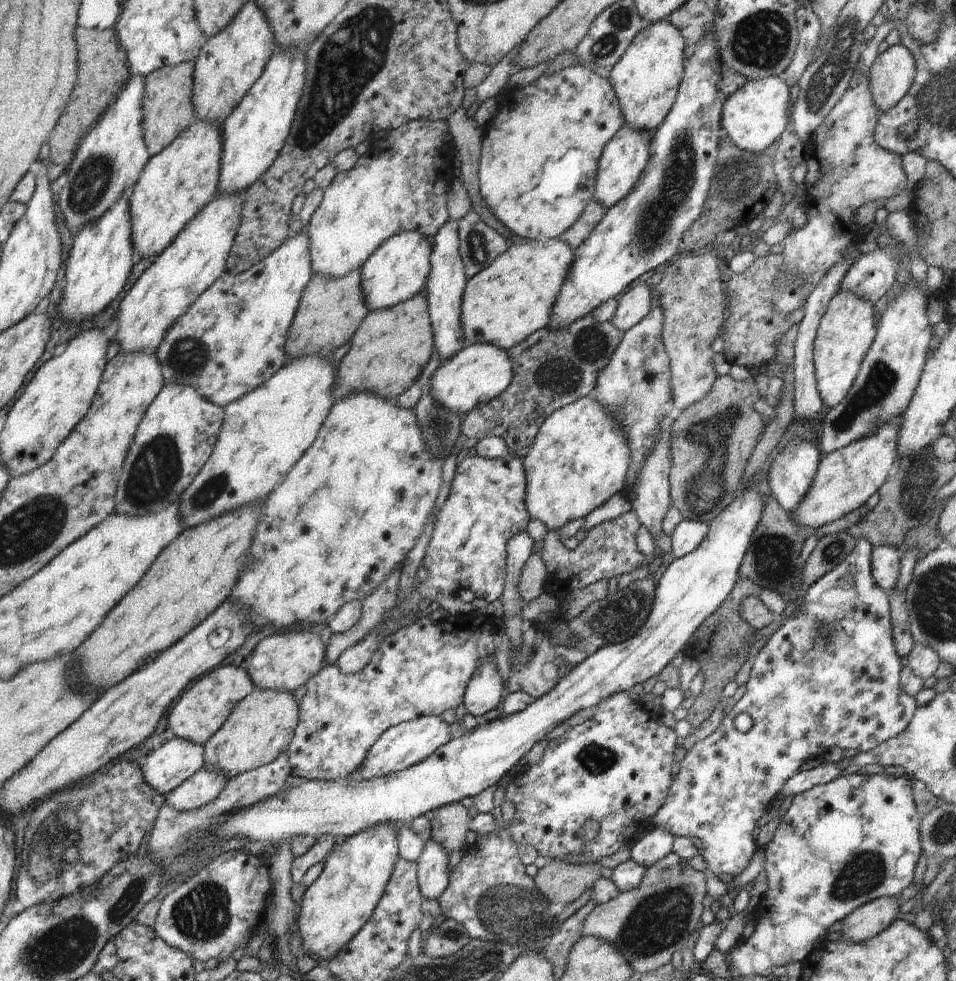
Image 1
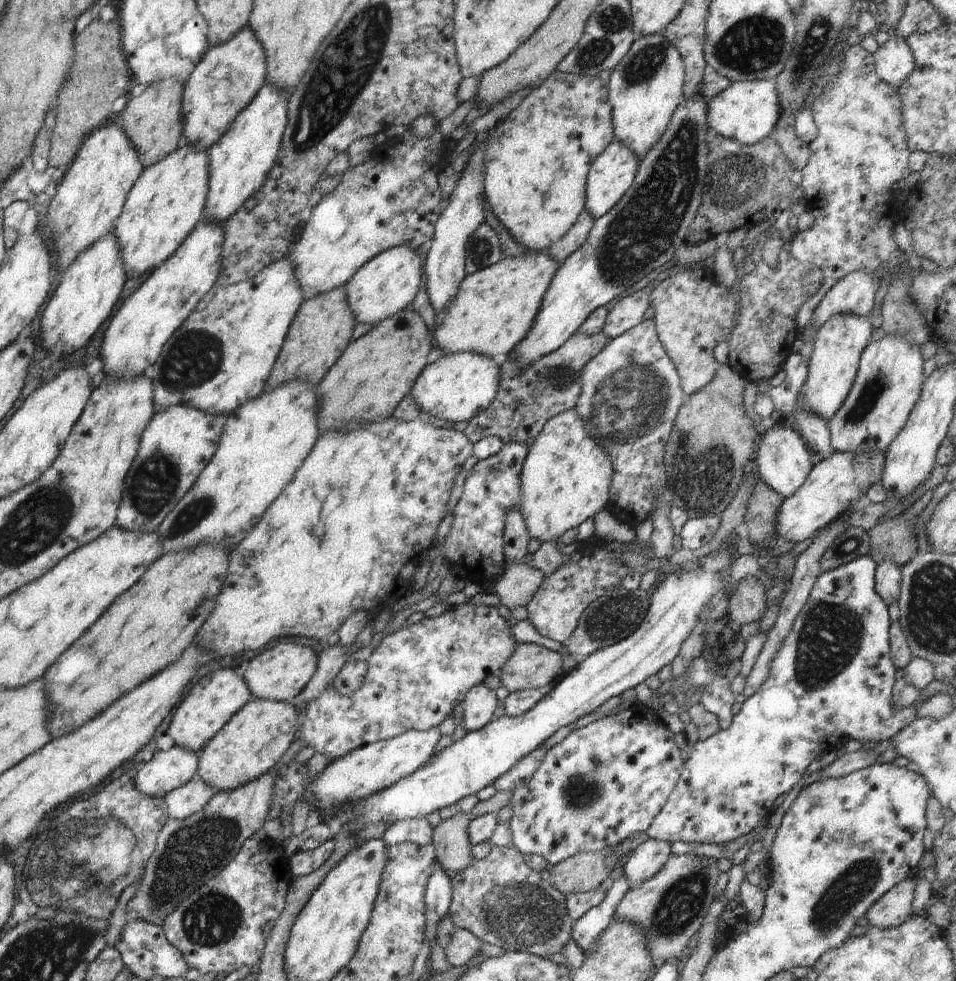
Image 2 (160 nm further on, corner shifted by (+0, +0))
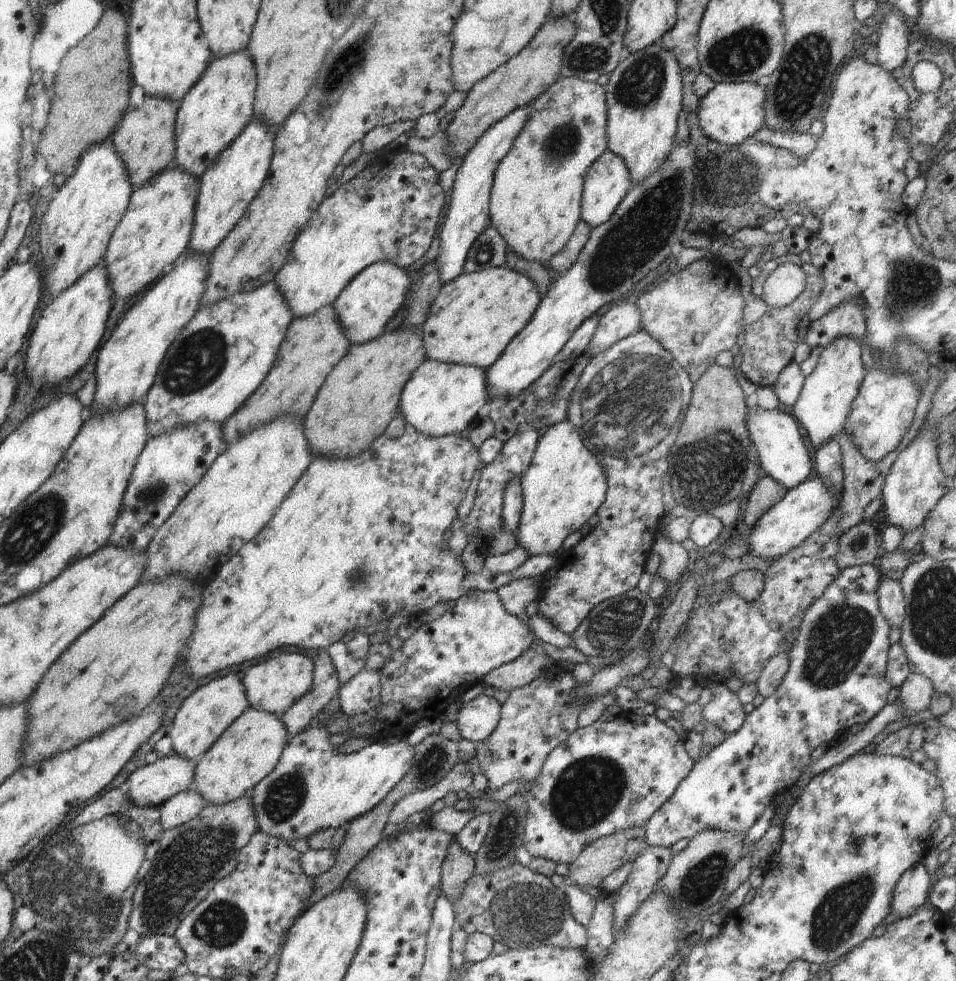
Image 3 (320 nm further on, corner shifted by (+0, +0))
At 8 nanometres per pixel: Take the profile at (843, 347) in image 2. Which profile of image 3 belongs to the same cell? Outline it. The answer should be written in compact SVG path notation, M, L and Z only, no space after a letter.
M834 339L820 354L816 368L806 377L798 400L793 404L793 415L806 428L815 449L835 439L845 430L852 401L858 394L866 373L867 355L856 339Z

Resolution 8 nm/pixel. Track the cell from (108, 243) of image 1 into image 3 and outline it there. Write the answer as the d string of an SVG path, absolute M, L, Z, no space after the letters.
M102 260L42 311L30 336L24 362L28 382L34 384L38 380L42 386L52 388L82 370L94 350L102 344L106 321L112 308L111 288Z

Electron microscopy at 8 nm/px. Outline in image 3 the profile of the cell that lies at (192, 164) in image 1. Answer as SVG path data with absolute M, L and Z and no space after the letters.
M172 164L131 194L128 210L116 225L103 258L113 306L160 280L164 266L174 264L186 252L198 191L199 181Z

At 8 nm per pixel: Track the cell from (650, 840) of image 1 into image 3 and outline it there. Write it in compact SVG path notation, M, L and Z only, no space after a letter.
M648 847L636 860L633 862L628 880L617 893L611 895L613 899L613 919L612 932L615 942L625 932L631 916L637 911L639 906L647 899L657 888L660 879L667 873L671 861L671 850L666 847Z

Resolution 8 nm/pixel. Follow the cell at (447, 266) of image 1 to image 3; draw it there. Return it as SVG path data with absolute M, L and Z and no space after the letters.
M531 104L513 110L493 124L468 151L457 171L452 188L450 209L442 227L439 253L434 262L441 272L441 281L447 283L464 272L468 251L481 232L491 226L490 193L499 162L510 152L514 140L523 131L531 114Z

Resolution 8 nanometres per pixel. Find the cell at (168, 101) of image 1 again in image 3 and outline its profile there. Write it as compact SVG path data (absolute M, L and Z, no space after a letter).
M144 97L142 108L130 108L110 140L125 164L133 192L170 168L175 160L175 120L179 103L160 97Z

